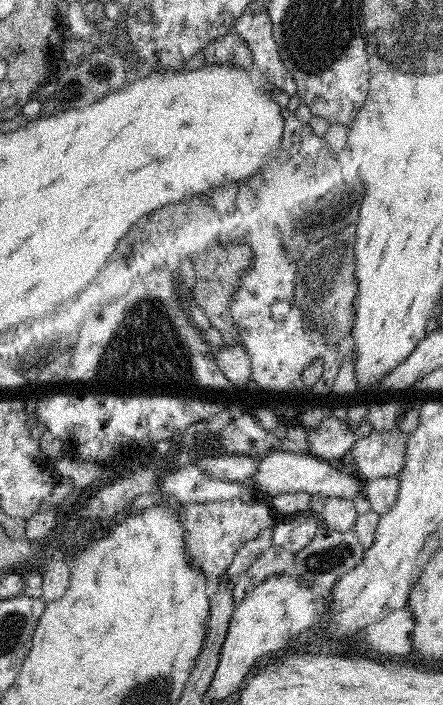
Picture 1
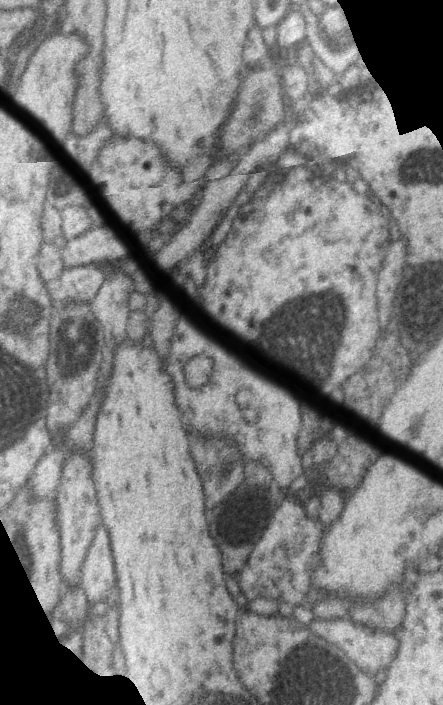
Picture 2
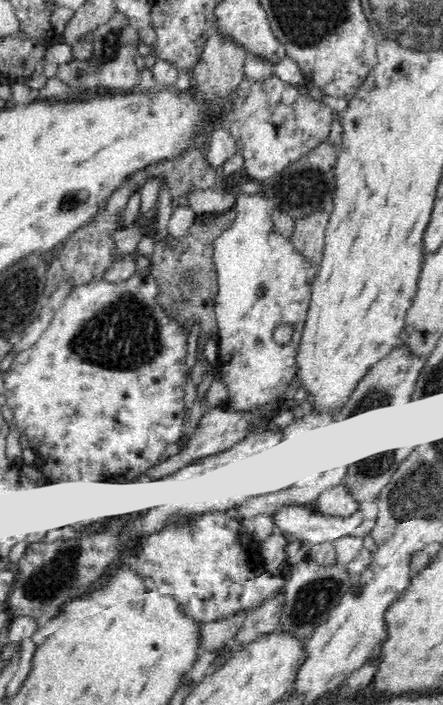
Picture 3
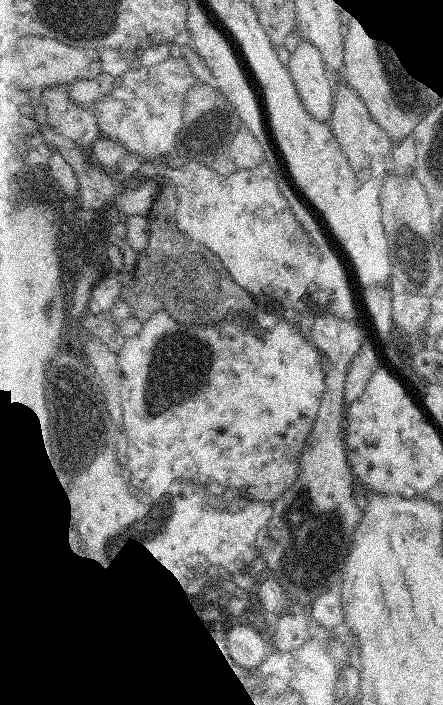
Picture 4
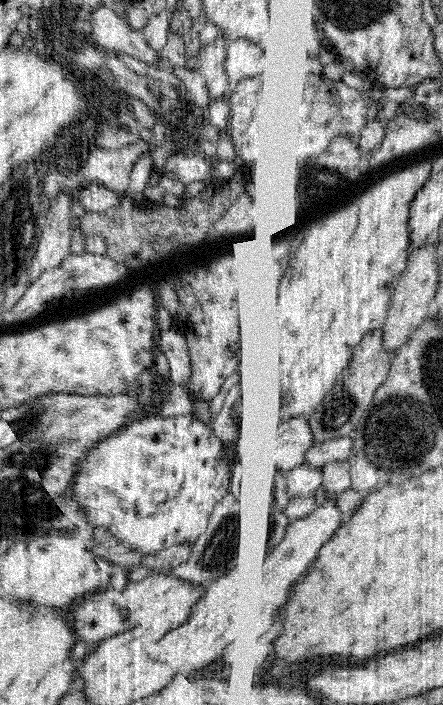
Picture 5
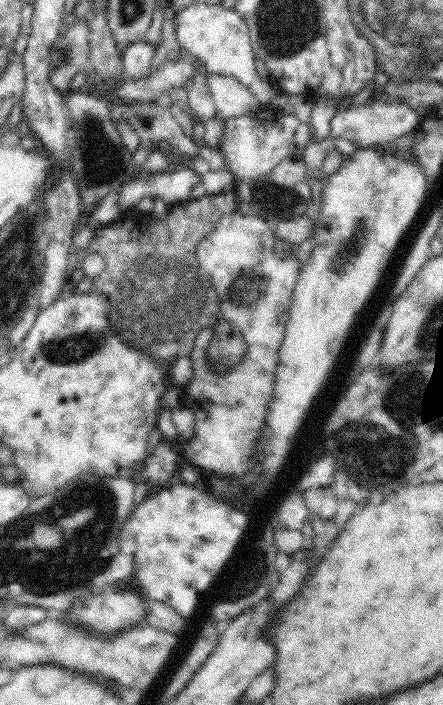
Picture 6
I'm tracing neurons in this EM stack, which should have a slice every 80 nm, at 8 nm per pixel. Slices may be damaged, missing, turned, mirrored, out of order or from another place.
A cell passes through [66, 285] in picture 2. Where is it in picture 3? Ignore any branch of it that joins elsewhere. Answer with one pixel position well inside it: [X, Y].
[334, 503]

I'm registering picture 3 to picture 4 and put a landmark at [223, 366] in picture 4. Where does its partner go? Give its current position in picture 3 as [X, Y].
[145, 368]

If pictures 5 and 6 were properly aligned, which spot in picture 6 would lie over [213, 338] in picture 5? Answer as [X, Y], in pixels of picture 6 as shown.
[241, 420]

